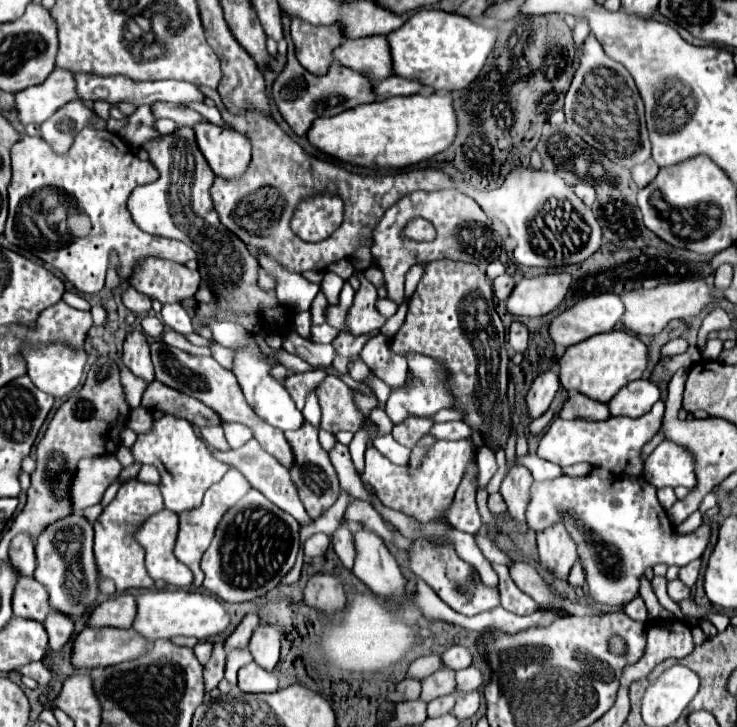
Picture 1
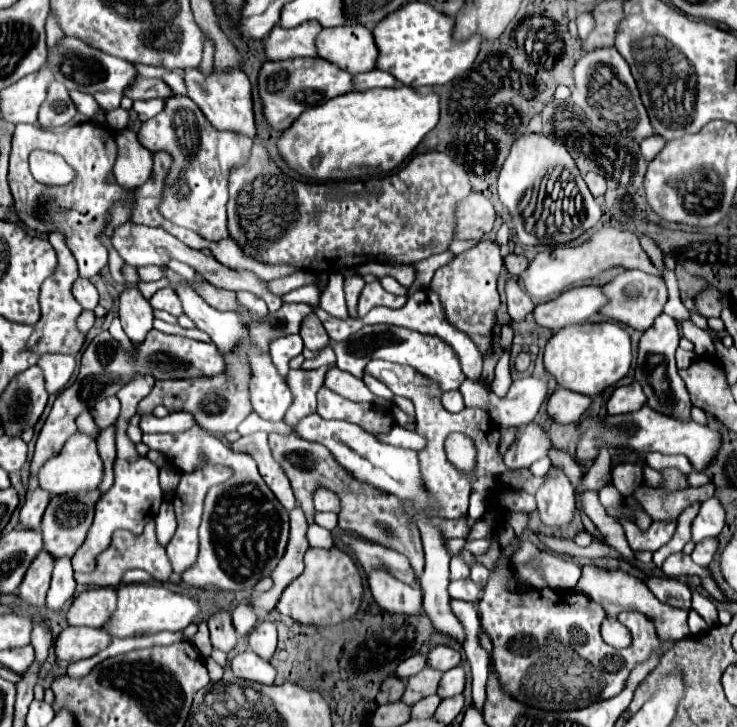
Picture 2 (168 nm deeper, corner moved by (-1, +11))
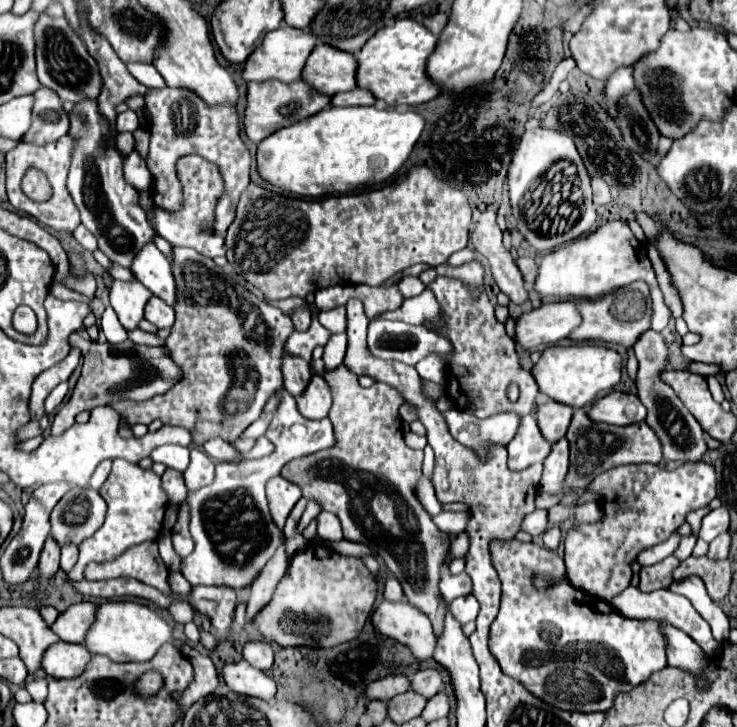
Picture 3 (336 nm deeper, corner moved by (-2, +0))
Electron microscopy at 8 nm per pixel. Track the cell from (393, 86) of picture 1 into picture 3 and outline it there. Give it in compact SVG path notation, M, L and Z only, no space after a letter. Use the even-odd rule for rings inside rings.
M355 88L349 92L341 92L333 96L333 106L373 106L377 98L367 88Z

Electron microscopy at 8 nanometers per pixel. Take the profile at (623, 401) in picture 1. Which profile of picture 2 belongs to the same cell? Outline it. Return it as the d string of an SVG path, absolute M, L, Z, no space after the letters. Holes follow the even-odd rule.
M632 381L632 383L620 385L612 391L612 395L606 403L606 411L610 415L620 415L620 413L632 413L632 411L640 409L642 405L646 405L646 397L640 389L640 383Z

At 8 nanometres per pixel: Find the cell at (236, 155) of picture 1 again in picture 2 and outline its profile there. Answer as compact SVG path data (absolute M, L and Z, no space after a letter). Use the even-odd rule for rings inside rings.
M198 67L184 69L186 81L186 95L200 105L204 115L216 129L232 129L236 133L244 133L248 137L256 137L254 113L252 113L252 95L250 95L250 81L240 69L226 69L226 71L212 71L204 75Z

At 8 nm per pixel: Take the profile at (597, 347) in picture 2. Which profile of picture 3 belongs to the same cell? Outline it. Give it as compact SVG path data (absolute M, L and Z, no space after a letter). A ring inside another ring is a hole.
M573 344L573 346L549 346L543 350L541 360L533 366L533 378L539 390L549 398L567 404L571 408L585 408L597 398L607 394L621 380L623 358L619 352L597 344Z

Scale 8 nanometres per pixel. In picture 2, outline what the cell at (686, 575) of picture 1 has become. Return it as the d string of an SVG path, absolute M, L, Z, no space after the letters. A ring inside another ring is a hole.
M708 537L708 539L700 541L700 543L696 543L696 549L692 551L692 561L696 565L706 567L714 559L716 549L718 549L718 537Z

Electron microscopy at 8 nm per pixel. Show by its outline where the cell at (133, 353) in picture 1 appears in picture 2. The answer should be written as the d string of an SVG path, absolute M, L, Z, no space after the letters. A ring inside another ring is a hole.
M124 287L120 293L120 321L132 343L142 341L152 329L152 307L138 287Z

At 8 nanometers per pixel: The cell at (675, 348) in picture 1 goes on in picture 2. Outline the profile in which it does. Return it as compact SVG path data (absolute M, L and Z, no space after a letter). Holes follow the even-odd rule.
M660 313L654 319L654 325L650 329L646 329L640 337L634 377L636 377L636 381L640 381L642 391L648 397L648 407L652 407L654 411L658 411L662 415L674 417L678 421L688 421L688 419L692 419L690 417L692 401L690 401L690 393L688 393L684 381L678 375L676 361L674 361L674 351L678 349L678 341L680 341L680 331L678 331L676 321L670 315Z

